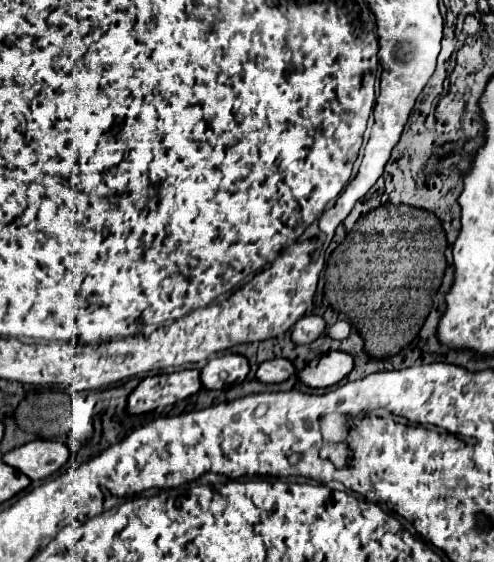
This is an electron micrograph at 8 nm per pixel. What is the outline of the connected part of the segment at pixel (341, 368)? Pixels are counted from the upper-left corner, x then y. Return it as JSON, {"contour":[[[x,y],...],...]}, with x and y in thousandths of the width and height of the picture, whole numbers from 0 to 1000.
{"contour":[[[666,626],[650,633],[638,655],[613,655],[605,676],[626,690],[666,690],[690,680],[715,658],[715,637],[702,626]]]}

